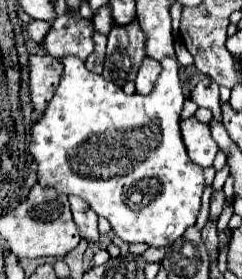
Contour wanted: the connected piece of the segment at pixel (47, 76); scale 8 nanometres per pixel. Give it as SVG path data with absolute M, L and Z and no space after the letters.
M31 55L29 57L29 87L35 111L45 111L55 87L63 75L63 63L55 61L51 55Z

